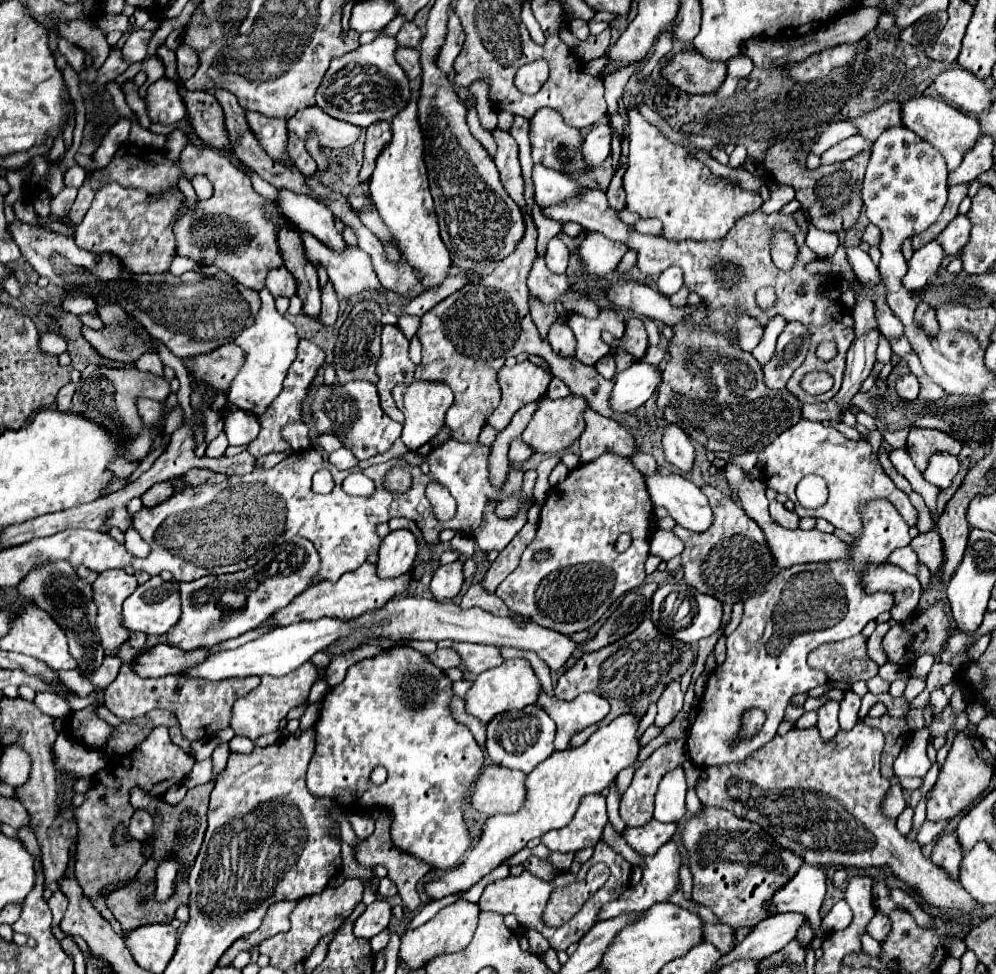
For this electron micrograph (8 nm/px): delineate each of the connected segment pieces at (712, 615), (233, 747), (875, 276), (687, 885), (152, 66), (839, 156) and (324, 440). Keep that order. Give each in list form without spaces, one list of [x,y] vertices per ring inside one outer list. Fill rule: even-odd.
[[[693,591],[693,597],[695,597],[695,603],[697,603],[697,613],[695,613],[691,625],[673,635],[677,641],[683,641],[683,643],[695,643],[703,637],[709,637],[721,625],[721,615],[723,615],[721,603],[715,597],[695,593],[695,591]]]
[[[235,736],[229,742],[229,748],[232,752],[249,754],[254,750],[255,744],[247,737]]]
[[[859,247],[846,248],[847,258],[854,273],[867,285],[876,285],[880,281],[878,267],[872,262],[868,253]]]
[[[685,864],[682,865],[681,869],[679,870],[679,876],[680,876],[680,881],[683,886],[683,892],[684,896],[687,900],[693,901],[692,899],[692,874],[689,870],[689,867]]]
[[[151,55],[151,57],[145,57],[143,61],[131,63],[131,65],[129,65],[129,69],[127,69],[125,73],[121,73],[114,82],[120,86],[123,82],[127,81],[127,79],[133,79],[139,71],[145,71],[145,75],[147,75],[147,81],[141,87],[141,90],[139,88],[140,97],[145,98],[147,87],[149,87],[151,83],[159,81],[159,79],[165,75],[165,65],[163,65],[163,61],[161,61],[161,57],[159,57],[159,55]]]
[[[855,135],[855,137],[849,137],[841,143],[837,143],[835,147],[827,149],[823,155],[821,155],[821,163],[827,165],[827,163],[835,163],[835,161],[845,161],[845,159],[851,159],[863,151],[873,151],[873,143],[861,135]]]
[[[331,433],[321,435],[321,437],[319,437],[319,445],[321,445],[323,449],[327,449],[327,453],[333,453],[333,451],[337,451],[337,449],[345,447],[343,439],[339,439],[337,435],[331,435]]]

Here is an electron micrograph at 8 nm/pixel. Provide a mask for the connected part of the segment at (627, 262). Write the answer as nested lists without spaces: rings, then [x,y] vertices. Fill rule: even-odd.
[[[631,249],[624,255],[620,264],[618,265],[618,272],[620,274],[626,274],[631,268],[636,265],[637,253]]]

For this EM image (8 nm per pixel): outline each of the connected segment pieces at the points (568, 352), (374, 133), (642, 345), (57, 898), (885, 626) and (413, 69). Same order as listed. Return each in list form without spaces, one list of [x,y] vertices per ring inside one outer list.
[[[551,325],[549,329],[549,343],[555,353],[561,353],[561,357],[575,357],[575,337],[573,331],[567,325]]]
[[[377,121],[371,127],[367,127],[367,141],[365,141],[365,163],[359,171],[359,181],[365,183],[369,181],[373,167],[375,167],[375,159],[379,155],[379,151],[391,141],[391,129],[387,121]]]
[[[631,319],[630,330],[626,330],[620,340],[614,339],[609,333],[603,333],[601,338],[610,346],[612,352],[623,349],[631,354],[633,361],[643,359],[643,355],[645,355],[645,351],[649,347],[647,331],[645,331],[641,319]]]
[[[55,891],[53,897],[49,899],[49,909],[53,911],[53,927],[59,927],[61,919],[63,919],[63,913],[67,911],[67,897],[61,893],[61,891]]]
[[[879,623],[877,629],[873,631],[873,635],[867,639],[867,653],[869,653],[869,657],[871,657],[877,665],[887,663],[885,653],[883,653],[883,649],[881,649],[881,639],[883,639],[883,635],[889,631],[889,627],[891,627],[889,623]]]
[[[399,47],[397,49],[397,63],[405,69],[407,77],[411,81],[415,81],[421,75],[421,65],[419,65],[419,53],[415,49],[407,49],[407,47]]]

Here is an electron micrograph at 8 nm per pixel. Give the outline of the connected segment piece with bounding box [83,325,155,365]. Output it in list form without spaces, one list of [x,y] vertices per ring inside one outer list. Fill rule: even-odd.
[[[115,325],[115,327],[105,327],[103,331],[93,331],[93,329],[83,327],[83,335],[95,347],[95,351],[99,351],[101,355],[115,359],[115,361],[129,363],[129,365],[133,365],[133,361],[141,353],[155,351],[151,345],[137,339],[135,333],[129,331],[127,327]]]

